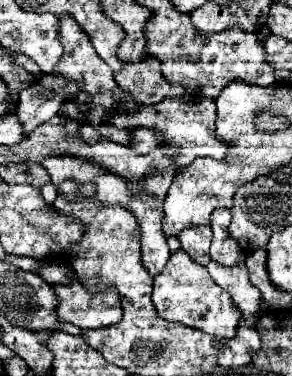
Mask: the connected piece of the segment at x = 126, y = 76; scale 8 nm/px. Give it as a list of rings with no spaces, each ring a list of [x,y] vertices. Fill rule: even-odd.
[[[156,58],[144,60],[144,64],[126,64],[120,72],[114,74],[118,88],[130,94],[136,104],[158,104],[160,100],[170,97],[180,97],[189,94],[188,90],[180,85],[170,84],[162,72],[160,62]]]

